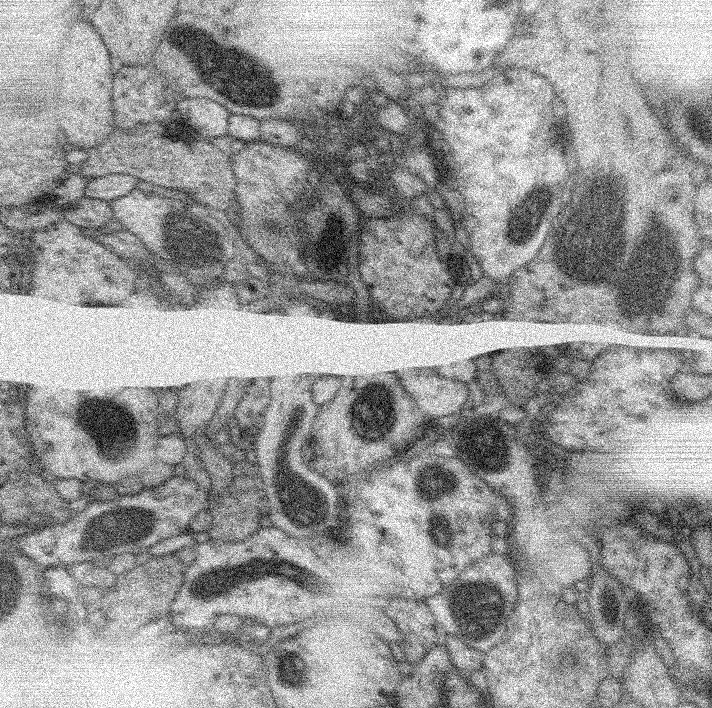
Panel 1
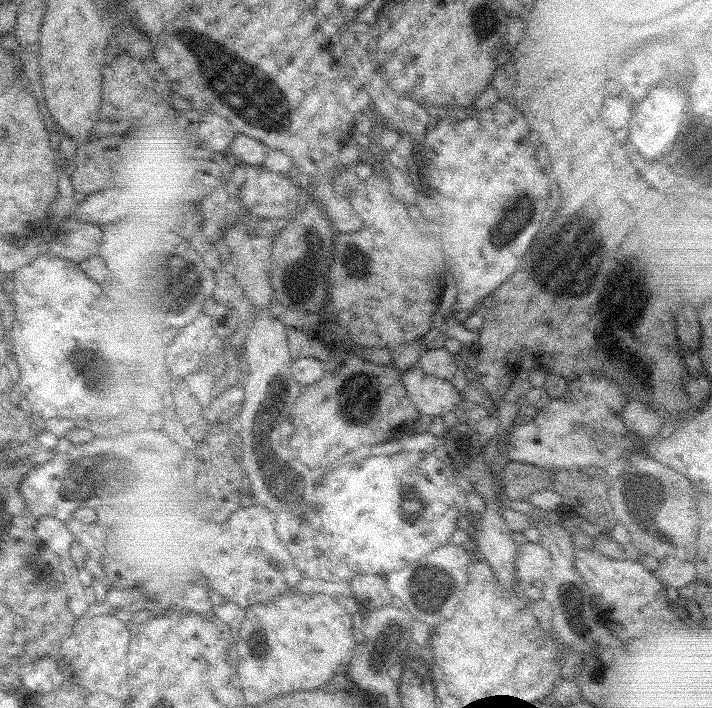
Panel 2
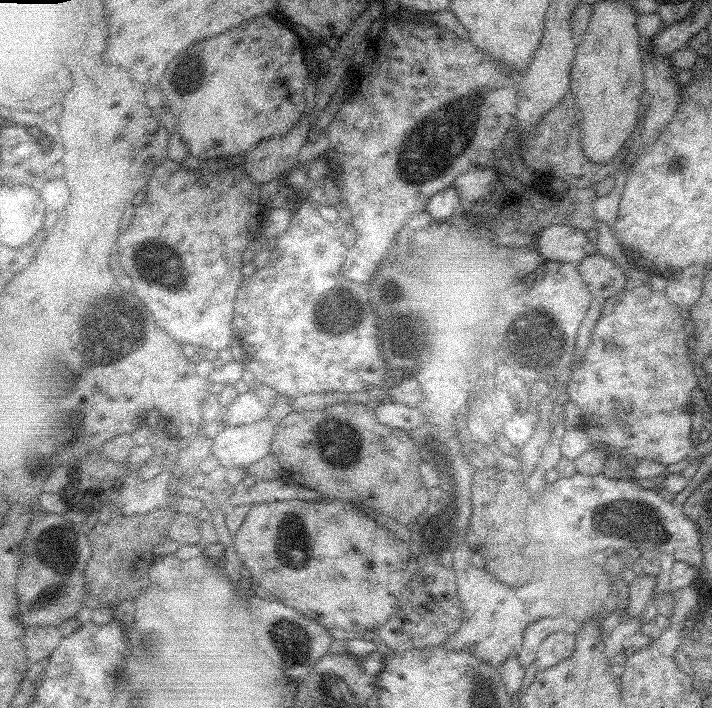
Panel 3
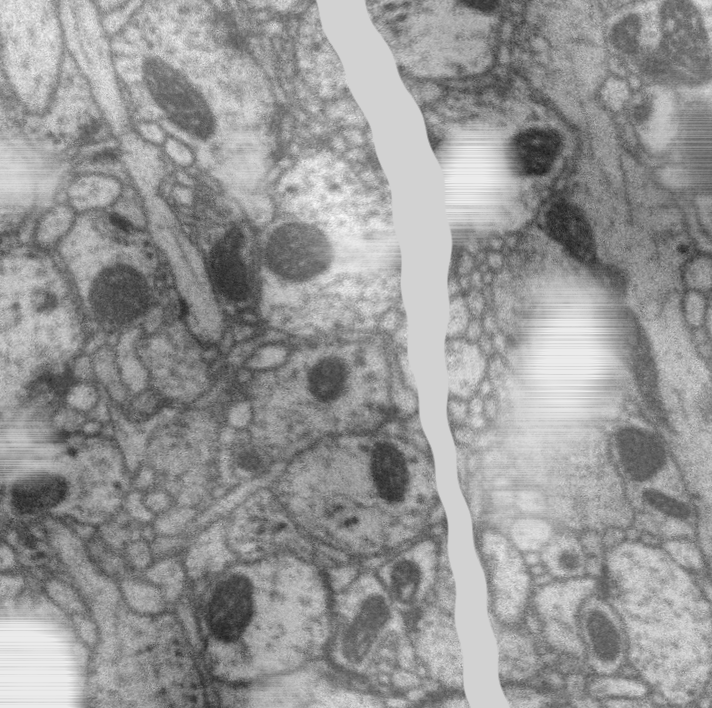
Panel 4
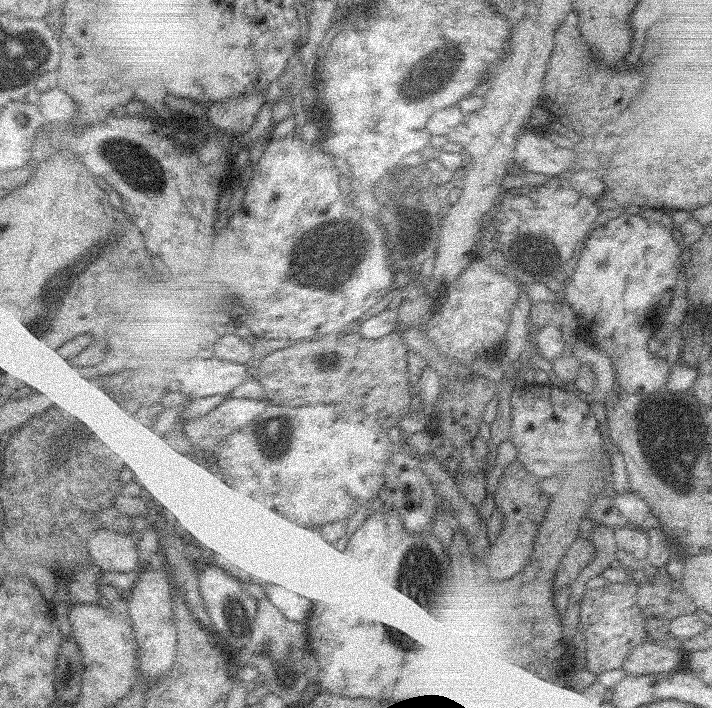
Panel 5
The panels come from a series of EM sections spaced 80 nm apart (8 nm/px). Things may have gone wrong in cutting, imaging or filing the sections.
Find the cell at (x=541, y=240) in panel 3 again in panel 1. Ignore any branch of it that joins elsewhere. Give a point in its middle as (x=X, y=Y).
(x=109, y=186)

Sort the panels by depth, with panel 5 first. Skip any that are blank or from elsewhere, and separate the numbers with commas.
5, 4, 3, 2, 1

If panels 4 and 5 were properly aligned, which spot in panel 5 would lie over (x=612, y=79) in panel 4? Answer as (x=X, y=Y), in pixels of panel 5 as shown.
(x=50, y=87)

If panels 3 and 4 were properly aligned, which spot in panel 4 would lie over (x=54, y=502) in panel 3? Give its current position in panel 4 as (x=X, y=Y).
(x=629, y=401)

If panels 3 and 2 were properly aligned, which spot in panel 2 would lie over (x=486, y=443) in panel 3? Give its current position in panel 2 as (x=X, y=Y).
(x=228, y=396)

